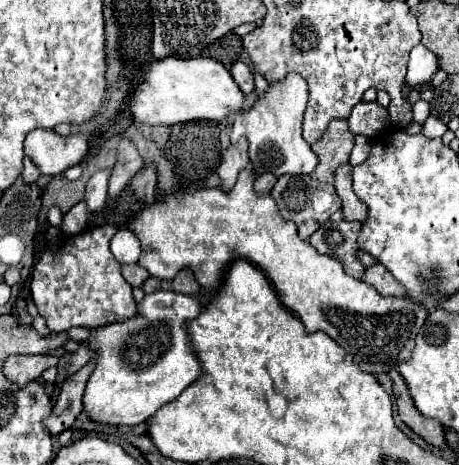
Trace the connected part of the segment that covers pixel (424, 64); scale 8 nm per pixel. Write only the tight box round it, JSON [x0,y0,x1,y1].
[407,44,439,88]

